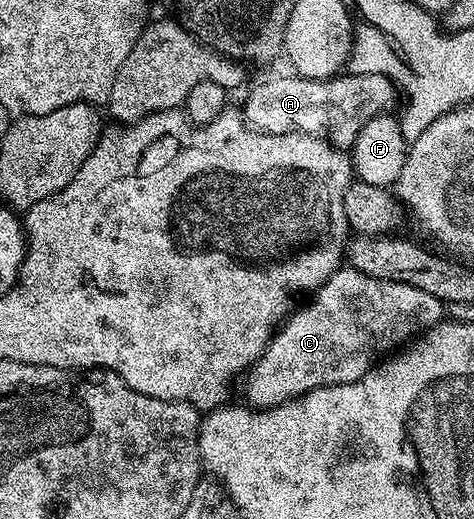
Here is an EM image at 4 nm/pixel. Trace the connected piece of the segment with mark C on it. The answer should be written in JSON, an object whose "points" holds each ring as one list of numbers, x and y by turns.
{"points":[[350,266,331,275,313,299,312,304,292,311,282,321,261,359,246,373,246,403,250,407,272,408,318,388,357,382,380,358,394,353,445,316,444,301,433,294,408,284,377,282]]}

